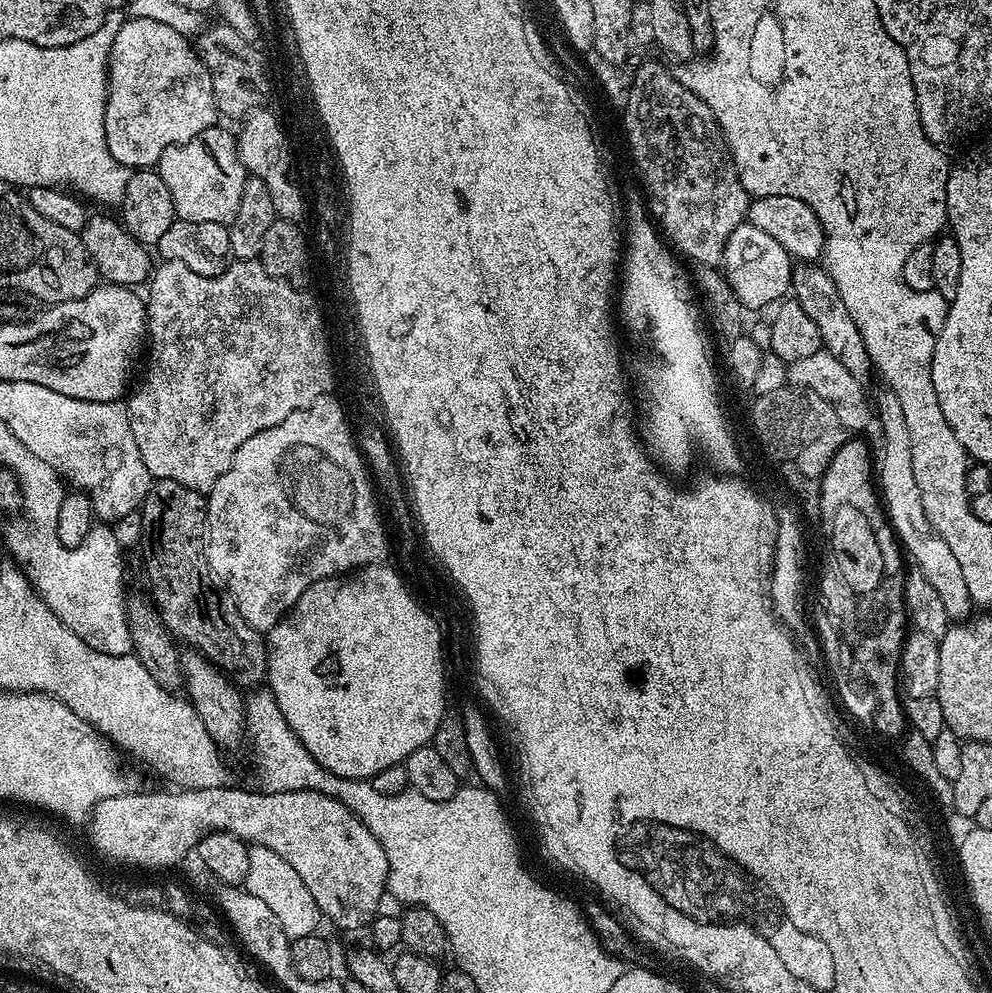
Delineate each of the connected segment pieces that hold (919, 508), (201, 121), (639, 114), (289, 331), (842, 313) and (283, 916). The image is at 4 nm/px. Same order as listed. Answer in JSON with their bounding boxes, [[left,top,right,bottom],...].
[[874,390,974,621],[104,16,218,170],[628,61,750,265],[126,259,333,493],[791,262,872,378],[243,844,322,940]]

